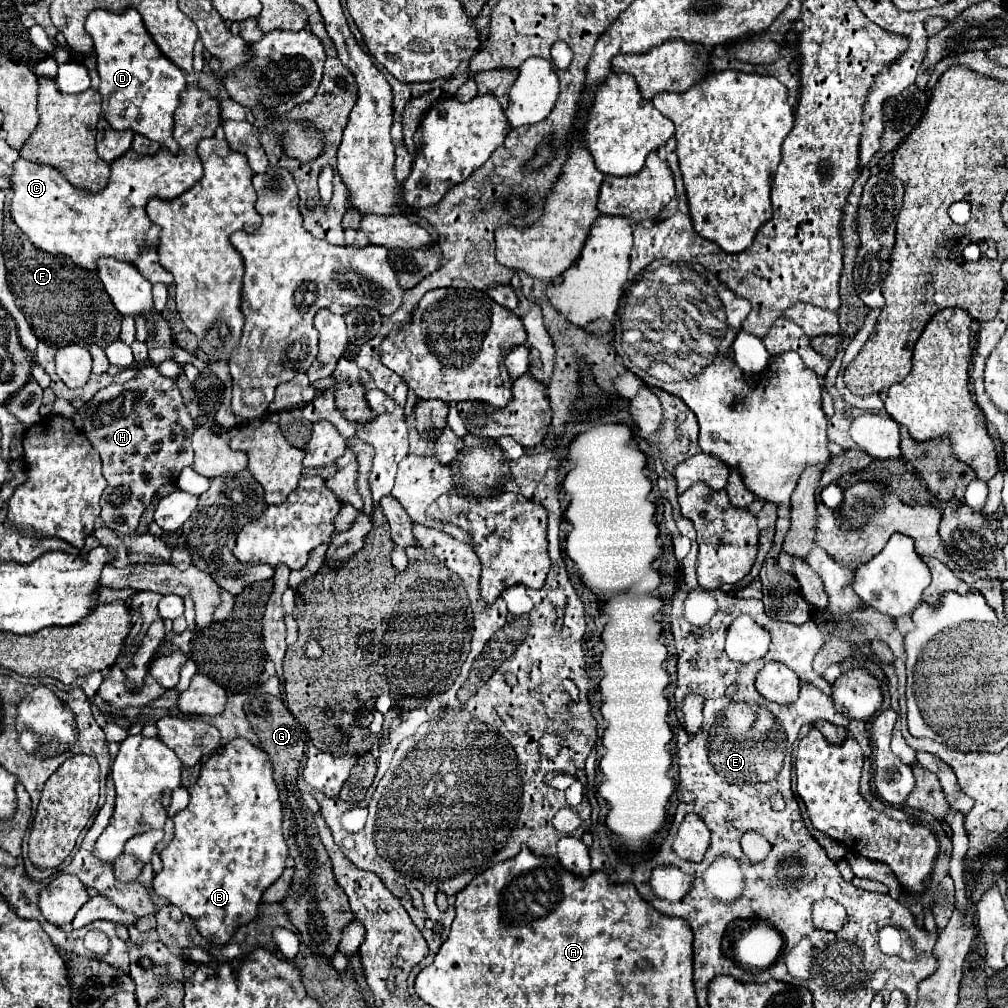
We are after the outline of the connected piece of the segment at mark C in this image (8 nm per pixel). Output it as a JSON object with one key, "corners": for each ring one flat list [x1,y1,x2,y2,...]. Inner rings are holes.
{"corners":[[189,85,187,93,183,93,183,103,179,105,181,107,175,111,175,139,179,143,177,155,165,147,155,155,139,155,129,149,111,163,109,183,97,193,73,187,63,171,51,165,17,159,15,173,11,177,11,217,17,227,39,249,53,255,65,255,75,265,89,271,97,271,97,261,101,257,135,263,143,249,157,249,159,227,147,217,147,203,153,197,163,201,177,199,203,177,197,143,205,137,213,137,221,123,217,99,195,85]]}

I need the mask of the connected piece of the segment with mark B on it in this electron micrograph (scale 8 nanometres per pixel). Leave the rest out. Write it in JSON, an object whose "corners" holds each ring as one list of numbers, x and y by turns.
{"corners":[[233,739,203,763,201,775,189,789,189,805,173,815,175,837,161,853,163,871,155,875,153,889,159,897,177,905,183,913,195,919,203,937,213,943,227,943,239,925,257,917,263,889,273,885,287,859,287,845,281,835,281,801,273,781,273,765,263,749,247,739]]}

